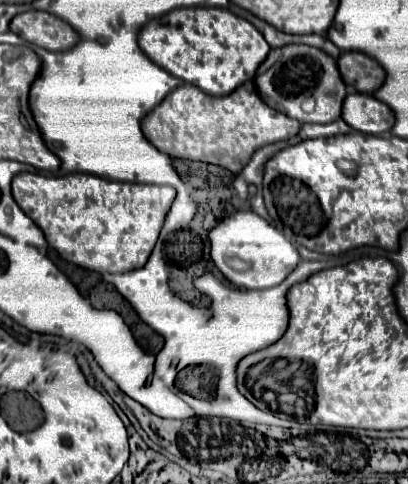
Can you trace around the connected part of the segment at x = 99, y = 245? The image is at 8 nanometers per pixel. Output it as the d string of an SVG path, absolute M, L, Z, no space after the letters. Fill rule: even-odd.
M19 173L13 177L13 199L45 233L47 243L59 251L63 259L75 263L89 271L99 273L125 273L139 269L147 263L159 231L163 227L165 215L175 199L173 187L159 185L139 185L139 183L119 183L107 181L89 173L69 173L63 177L45 177L37 173Z

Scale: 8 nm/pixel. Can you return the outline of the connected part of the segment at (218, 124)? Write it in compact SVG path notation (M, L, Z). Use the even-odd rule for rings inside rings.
M247 81L243 85L239 85L239 89L235 89L229 95L223 97L211 97L207 93L203 93L201 89L195 89L195 85L179 85L175 87L165 99L163 103L159 103L143 121L143 135L163 153L167 153L169 157L179 157L179 159L193 159L193 161L203 161L203 163L213 163L219 167L225 167L233 173L239 173L251 159L251 155L269 143L275 141L285 141L291 139L299 133L301 123L271 109L269 105L265 105L259 97L259 93L255 91L255 83Z

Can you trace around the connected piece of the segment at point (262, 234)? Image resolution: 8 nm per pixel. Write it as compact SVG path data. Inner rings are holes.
M239 211L233 217L225 219L221 225L223 225L221 231L211 231L209 233L211 247L213 247L215 233L217 233L217 267L237 287L245 287L245 289L267 289L267 287L275 287L301 261L297 249L283 237L283 233L277 231L273 225L269 225L263 217L259 217L253 211ZM229 255L239 257L243 261L249 261L251 267L247 271L235 271L235 269L231 269L227 265L227 261L225 261L225 257L229 257Z

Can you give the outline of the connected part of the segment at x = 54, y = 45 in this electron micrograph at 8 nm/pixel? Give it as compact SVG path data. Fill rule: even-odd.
M25 11L15 15L11 19L11 31L27 43L49 51L65 51L79 41L77 31L69 23L45 11Z

